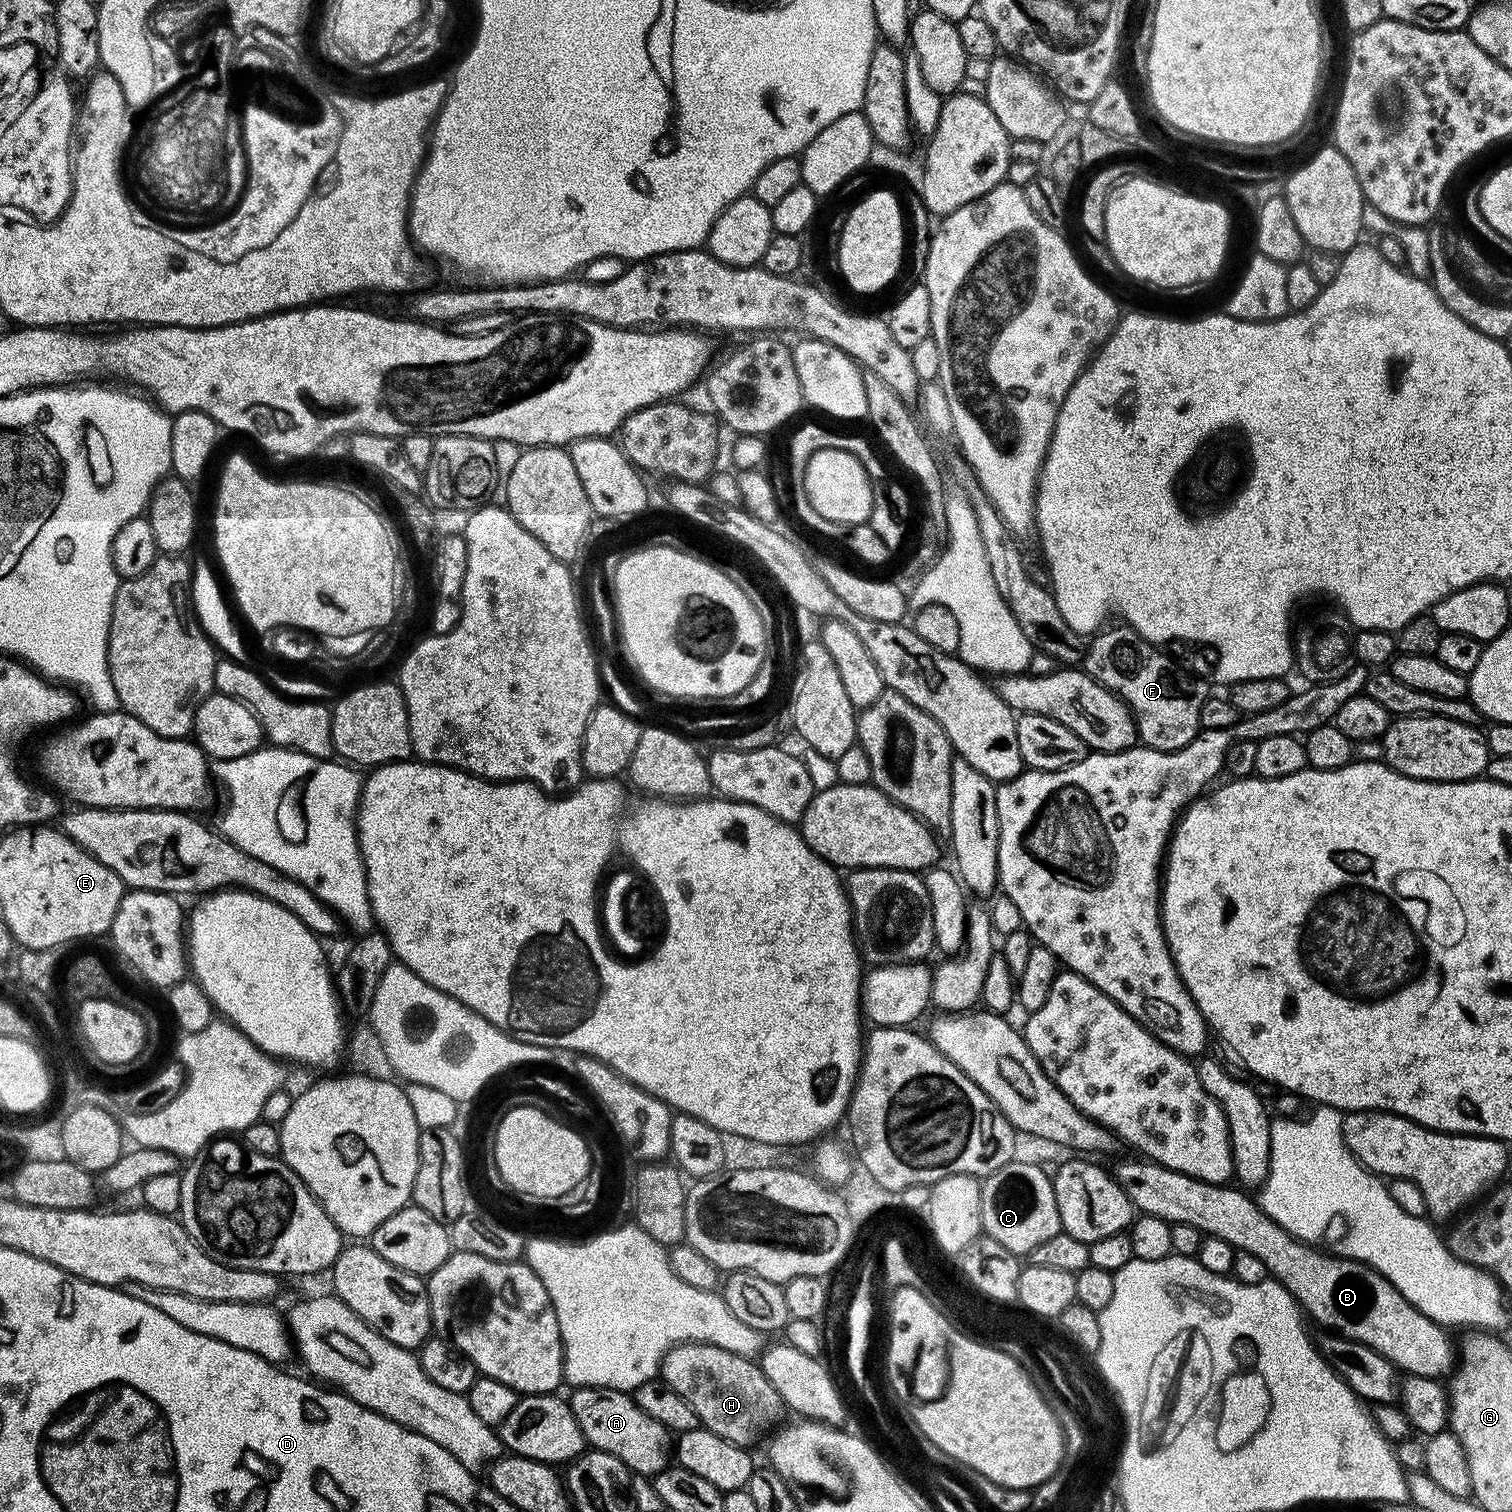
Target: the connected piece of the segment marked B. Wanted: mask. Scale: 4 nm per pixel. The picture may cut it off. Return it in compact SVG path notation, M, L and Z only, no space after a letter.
M1147 1158L1135 1159L1118 1161L1116 1168L1114 1167L1114 1175L1118 1186L1122 1186L1126 1198L1130 1198L1132 1207L1137 1213L1162 1218L1170 1225L1194 1226L1204 1236L1217 1236L1225 1242L1230 1242L1230 1246L1237 1252L1256 1255L1266 1265L1269 1277L1283 1285L1299 1301L1303 1311L1311 1319L1313 1316L1322 1327L1328 1328L1324 1330L1331 1330L1343 1339L1370 1346L1370 1350L1382 1354L1382 1358L1386 1358L1401 1373L1409 1376L1444 1378L1444 1375L1447 1377L1453 1371L1458 1360L1458 1352L1454 1347L1454 1340L1452 1344L1451 1338L1447 1336L1449 1333L1441 1325L1426 1318L1426 1314L1422 1314L1410 1302L1406 1302L1406 1298L1402 1298L1399 1290L1386 1277L1378 1274L1378 1270L1363 1264L1360 1260L1333 1256L1332 1253L1303 1240L1296 1240L1286 1230L1282 1230L1282 1226L1274 1222L1274 1218L1267 1216L1259 1203L1253 1197L1252 1200L1248 1197L1251 1195L1247 1191L1239 1187L1236 1189L1228 1184L1202 1182L1198 1178L1190 1178L1181 1172L1163 1168L1161 1164L1154 1164Z

